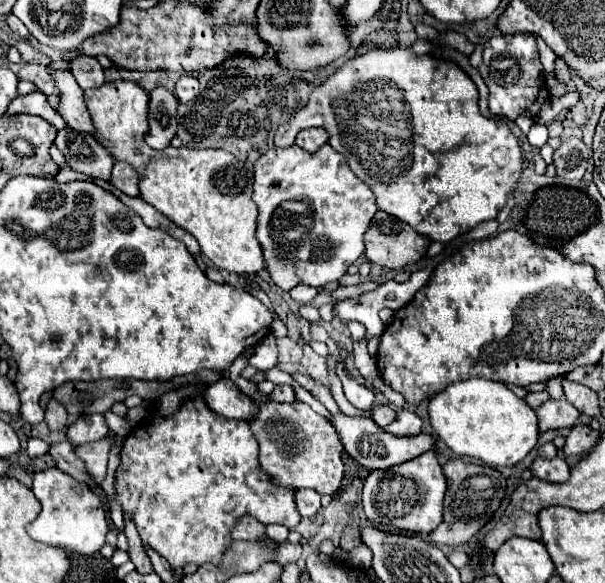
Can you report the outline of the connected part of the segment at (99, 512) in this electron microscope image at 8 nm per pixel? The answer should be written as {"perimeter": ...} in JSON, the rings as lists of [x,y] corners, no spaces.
{"perimeter":[[[54,467],[54,469],[34,473],[32,491],[36,499],[42,503],[42,513],[26,529],[36,541],[64,547],[82,555],[92,555],[102,549],[102,545],[106,543],[106,533],[108,533],[106,509],[100,497],[94,495],[94,491],[86,483],[76,481],[72,475]]]}

